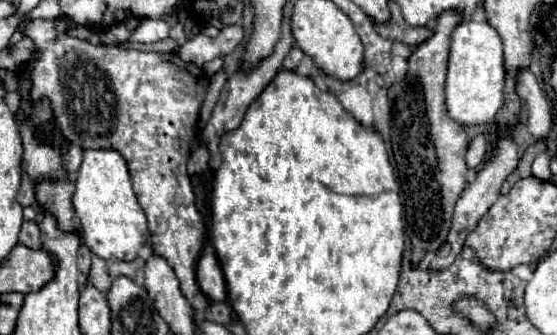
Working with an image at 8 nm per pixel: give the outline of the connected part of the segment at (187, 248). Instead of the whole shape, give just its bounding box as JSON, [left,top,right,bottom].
[21,16,209,312]

